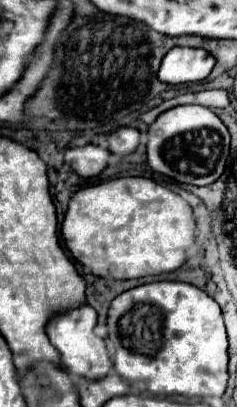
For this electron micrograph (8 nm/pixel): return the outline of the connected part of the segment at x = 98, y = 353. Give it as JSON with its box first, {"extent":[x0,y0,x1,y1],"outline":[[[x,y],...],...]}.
{"extent":[47,305,113,381],"outline":[[[85,305],[83,309],[75,309],[69,315],[67,313],[57,315],[47,325],[47,335],[49,335],[51,343],[59,349],[67,373],[77,375],[77,377],[85,377],[85,379],[93,379],[93,381],[103,379],[113,367],[109,353],[107,353],[107,347],[105,347],[105,341],[99,335],[95,335],[95,331],[93,331],[95,325],[97,325],[97,313],[89,305]]]}

